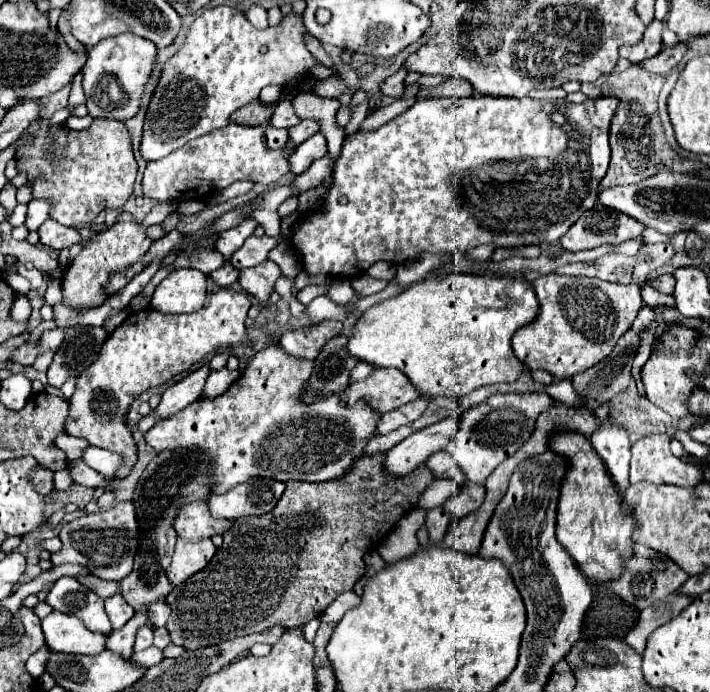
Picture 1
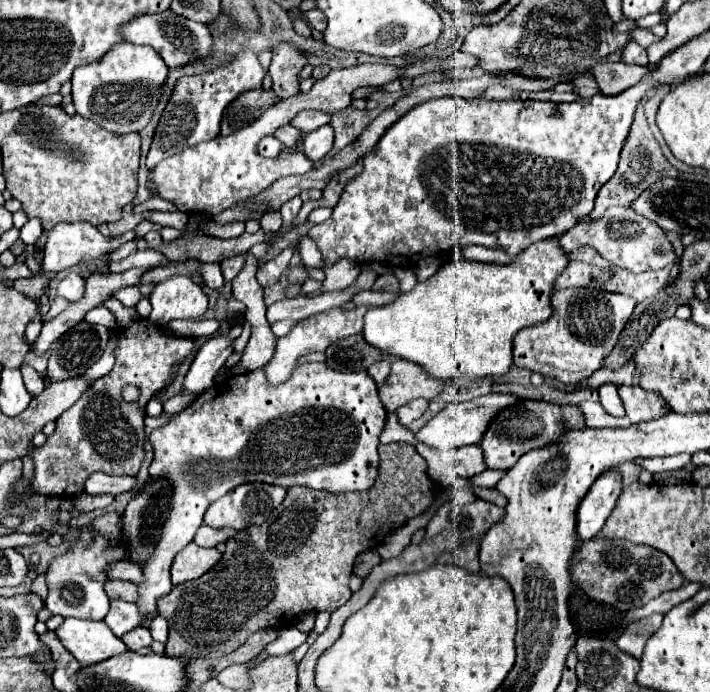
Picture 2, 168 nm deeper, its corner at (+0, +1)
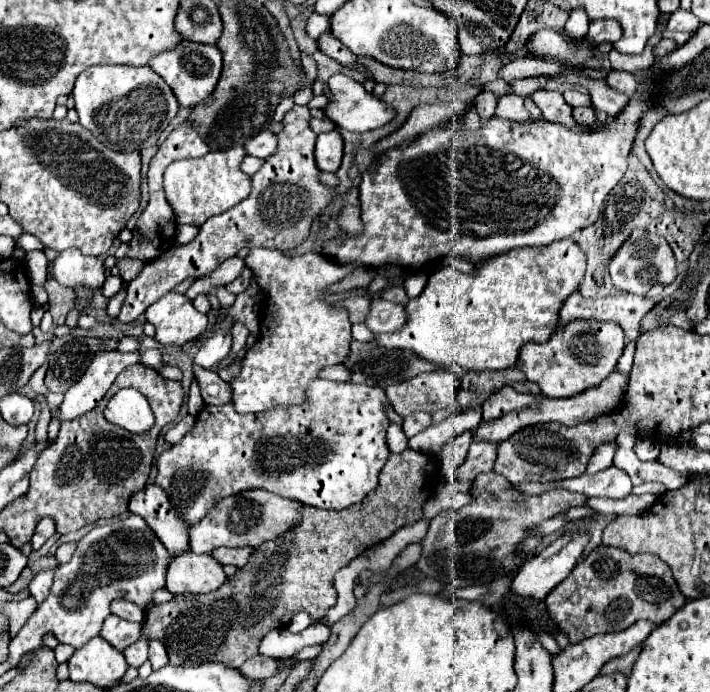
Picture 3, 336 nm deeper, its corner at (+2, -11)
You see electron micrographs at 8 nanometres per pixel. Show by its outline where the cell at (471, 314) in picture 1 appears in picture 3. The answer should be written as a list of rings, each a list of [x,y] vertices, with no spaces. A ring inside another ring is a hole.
[[[570,238],[552,242],[538,248],[520,248],[482,264],[476,264],[478,272],[474,276],[462,274],[456,268],[444,268],[430,276],[424,292],[406,304],[406,324],[398,332],[374,334],[372,342],[390,350],[410,350],[418,358],[438,366],[438,368],[462,368],[468,372],[486,370],[506,370],[514,368],[518,350],[524,342],[546,342],[554,328],[558,326],[558,310],[566,296],[578,290],[584,280],[586,256]]]

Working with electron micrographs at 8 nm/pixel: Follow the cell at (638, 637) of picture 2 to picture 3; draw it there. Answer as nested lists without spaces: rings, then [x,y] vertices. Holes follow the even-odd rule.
[[[642,646],[632,648],[626,656],[618,656],[618,658],[614,658],[614,660],[606,662],[606,664],[602,666],[602,674],[608,674],[608,672],[618,670],[618,672],[622,672],[622,674],[628,676],[630,670],[632,670],[632,666],[634,666],[634,662],[636,662],[636,658],[638,658],[638,654],[640,654],[640,650],[642,650]]]

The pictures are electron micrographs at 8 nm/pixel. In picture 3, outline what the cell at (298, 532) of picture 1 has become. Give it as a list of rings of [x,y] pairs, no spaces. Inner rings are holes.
[[[404,450],[400,454],[390,454],[382,472],[380,484],[362,504],[354,504],[344,510],[322,510],[314,506],[302,506],[302,518],[294,528],[286,530],[278,540],[260,544],[246,566],[238,568],[238,572],[228,578],[218,590],[210,594],[198,596],[174,596],[166,604],[154,604],[146,612],[146,622],[142,626],[142,634],[148,638],[158,638],[164,642],[170,664],[202,664],[202,662],[222,662],[228,666],[238,668],[244,660],[256,654],[260,640],[276,628],[284,628],[294,614],[306,610],[312,614],[314,620],[320,620],[338,600],[338,592],[334,588],[334,574],[358,558],[368,548],[376,546],[378,542],[390,538],[398,528],[406,524],[406,518],[412,522],[420,520],[424,510],[422,506],[430,498],[437,485],[437,470],[432,456],[426,456],[416,450]]]

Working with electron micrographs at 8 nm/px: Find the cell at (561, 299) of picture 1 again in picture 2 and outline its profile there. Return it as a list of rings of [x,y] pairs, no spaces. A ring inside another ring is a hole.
[[[572,288],[568,292],[554,290],[552,294],[552,318],[530,328],[522,328],[514,336],[514,364],[520,368],[528,368],[542,376],[552,376],[562,384],[578,384],[586,380],[592,372],[602,368],[604,358],[612,352],[618,336],[628,322],[636,302],[624,294],[610,294],[598,288]]]

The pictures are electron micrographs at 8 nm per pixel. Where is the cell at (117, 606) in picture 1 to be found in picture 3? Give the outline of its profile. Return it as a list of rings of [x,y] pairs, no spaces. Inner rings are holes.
[[[110,614],[104,620],[100,636],[104,640],[108,640],[116,650],[122,652],[124,648],[128,648],[130,644],[134,644],[140,638],[140,632],[142,632],[142,624],[128,622],[128,620],[122,620],[122,618]]]

